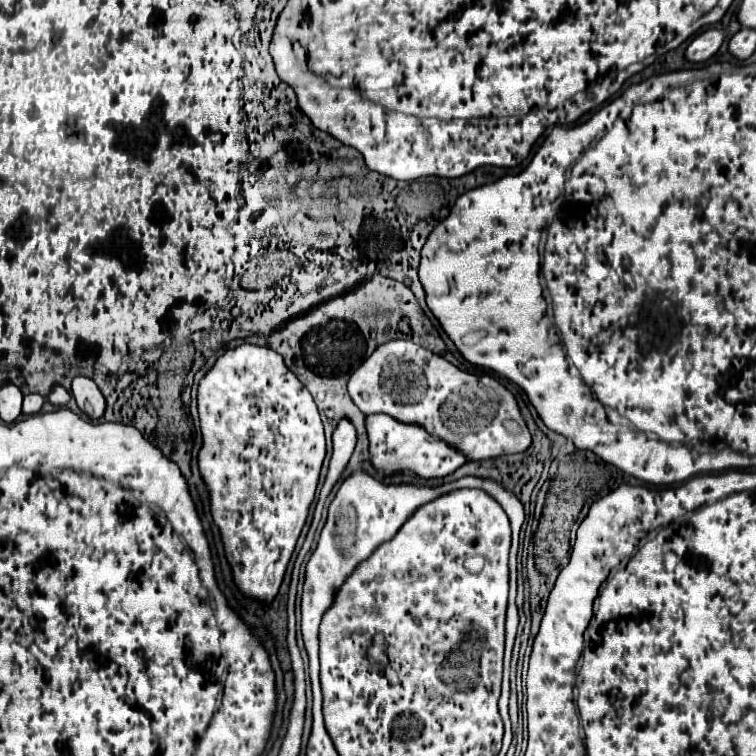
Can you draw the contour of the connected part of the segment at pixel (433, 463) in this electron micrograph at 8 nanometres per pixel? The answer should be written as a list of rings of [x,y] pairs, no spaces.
[[[369,415],[367,433],[369,433],[371,461],[375,469],[383,475],[405,471],[421,479],[433,479],[433,477],[445,477],[453,473],[457,467],[461,467],[467,461],[465,453],[453,449],[447,441],[433,437],[425,429],[421,429],[421,425],[405,425],[389,415]]]

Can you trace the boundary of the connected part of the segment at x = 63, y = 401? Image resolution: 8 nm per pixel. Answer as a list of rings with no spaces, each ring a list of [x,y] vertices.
[[[57,385],[57,387],[53,387],[53,391],[49,393],[49,397],[47,397],[53,405],[57,405],[57,407],[65,407],[67,403],[69,403],[69,399],[71,399],[71,395],[69,395],[69,391],[67,389],[63,389],[61,385]]]

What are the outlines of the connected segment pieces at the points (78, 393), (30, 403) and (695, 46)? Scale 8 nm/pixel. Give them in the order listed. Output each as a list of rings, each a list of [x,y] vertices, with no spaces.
[[[83,375],[75,377],[71,391],[73,391],[73,397],[75,397],[79,409],[87,417],[91,417],[91,419],[103,417],[103,413],[105,413],[105,397],[103,397],[103,393],[99,391],[99,387],[95,385],[93,379],[83,377]]]
[[[29,393],[29,395],[25,395],[25,399],[23,399],[23,413],[25,413],[25,415],[35,415],[35,413],[41,411],[43,403],[45,403],[43,395],[39,395],[39,393]]]
[[[707,29],[689,43],[689,47],[685,49],[685,59],[691,63],[705,63],[717,53],[721,43],[723,43],[723,31]]]

